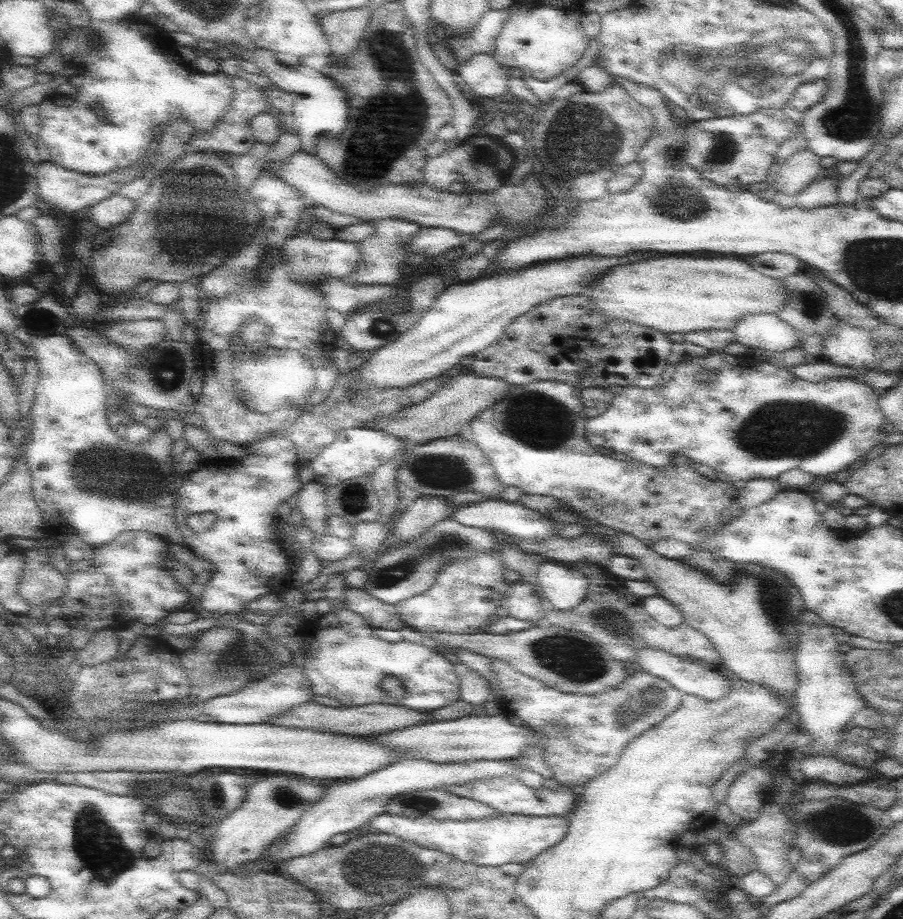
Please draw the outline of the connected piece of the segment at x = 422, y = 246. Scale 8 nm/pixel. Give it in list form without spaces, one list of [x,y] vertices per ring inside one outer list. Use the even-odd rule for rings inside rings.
[[[422,227],[407,242],[409,252],[425,254],[426,257],[436,257],[454,247],[463,245],[466,237],[450,228]]]

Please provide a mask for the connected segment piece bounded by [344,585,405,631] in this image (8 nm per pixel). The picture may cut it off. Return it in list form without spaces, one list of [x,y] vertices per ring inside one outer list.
[[[346,585],[344,596],[346,606],[361,614],[373,628],[387,628],[390,630],[401,630],[405,622],[396,611],[393,604],[385,603],[375,596],[368,595],[364,589],[352,588]]]

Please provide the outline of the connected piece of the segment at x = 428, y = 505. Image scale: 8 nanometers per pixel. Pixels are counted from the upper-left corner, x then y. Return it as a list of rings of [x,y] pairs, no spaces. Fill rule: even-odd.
[[[426,496],[414,501],[403,516],[398,520],[395,534],[401,542],[408,542],[418,538],[438,522],[450,518],[456,508],[452,506],[446,496]]]

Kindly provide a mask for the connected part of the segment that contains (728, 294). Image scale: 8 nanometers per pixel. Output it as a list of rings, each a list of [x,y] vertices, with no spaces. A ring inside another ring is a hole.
[[[670,256],[670,258],[639,260],[611,268],[582,293],[588,295],[597,309],[613,320],[629,320],[665,333],[680,332],[680,334],[704,330],[734,330],[744,315],[777,314],[789,298],[789,292],[782,279],[764,276],[754,270],[746,260],[738,260],[734,256],[714,256],[714,258]]]

